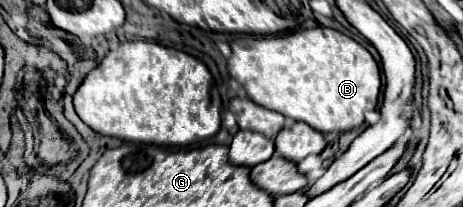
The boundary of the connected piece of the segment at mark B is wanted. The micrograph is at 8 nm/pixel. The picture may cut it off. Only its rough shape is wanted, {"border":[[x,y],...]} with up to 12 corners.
{"border":[[328,27],[230,43],[250,101],[320,133],[364,123],[380,69]]}

